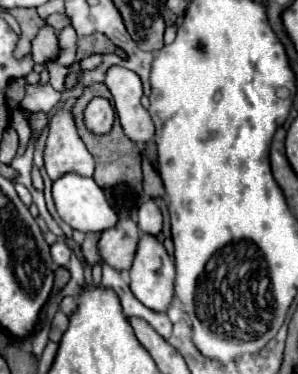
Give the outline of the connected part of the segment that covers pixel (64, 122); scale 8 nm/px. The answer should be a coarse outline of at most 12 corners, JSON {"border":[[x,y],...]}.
{"border":[[70,115],[50,121],[44,163],[52,181],[68,171],[92,177],[94,159]]}

